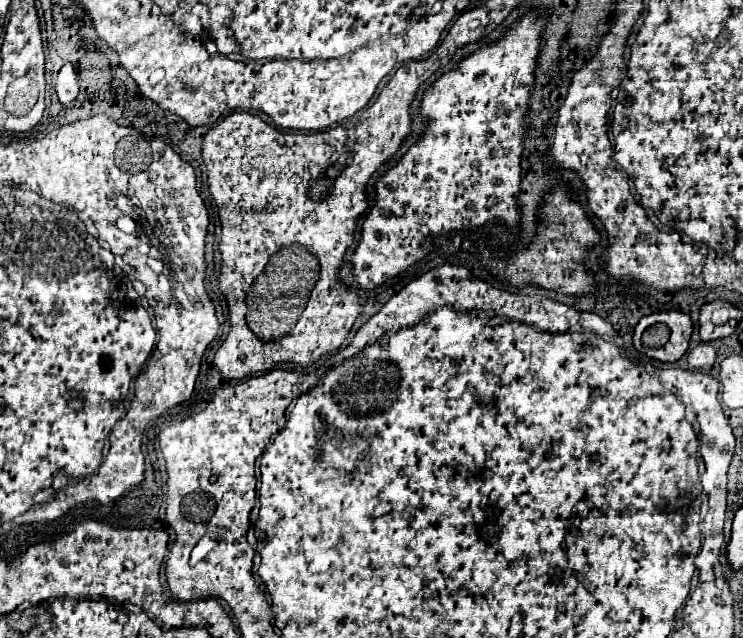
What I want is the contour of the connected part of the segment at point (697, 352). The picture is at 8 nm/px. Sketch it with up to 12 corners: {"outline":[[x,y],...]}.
{"outline":[[699,344],[687,356],[693,370],[709,370],[717,352],[711,344]]}

